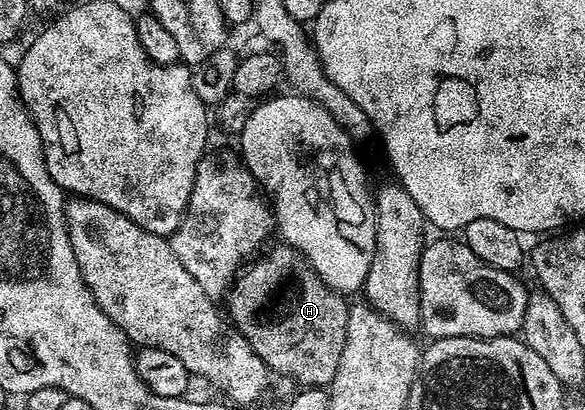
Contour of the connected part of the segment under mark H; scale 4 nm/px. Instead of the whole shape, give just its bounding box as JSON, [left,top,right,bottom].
[226,246,349,388]

